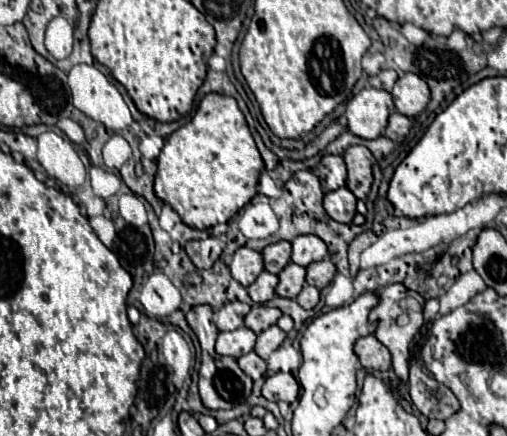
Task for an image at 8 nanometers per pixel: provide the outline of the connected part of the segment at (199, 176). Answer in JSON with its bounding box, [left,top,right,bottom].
[154,92,262,228]

